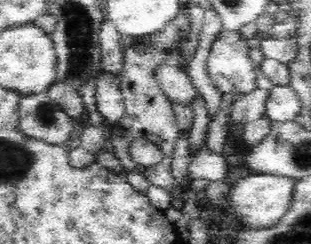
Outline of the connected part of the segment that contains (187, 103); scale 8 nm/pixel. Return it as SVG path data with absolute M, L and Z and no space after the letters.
M163 65L158 69L157 74L159 83L163 85L163 91L166 91L172 102L187 108L194 107L199 93L183 69Z

